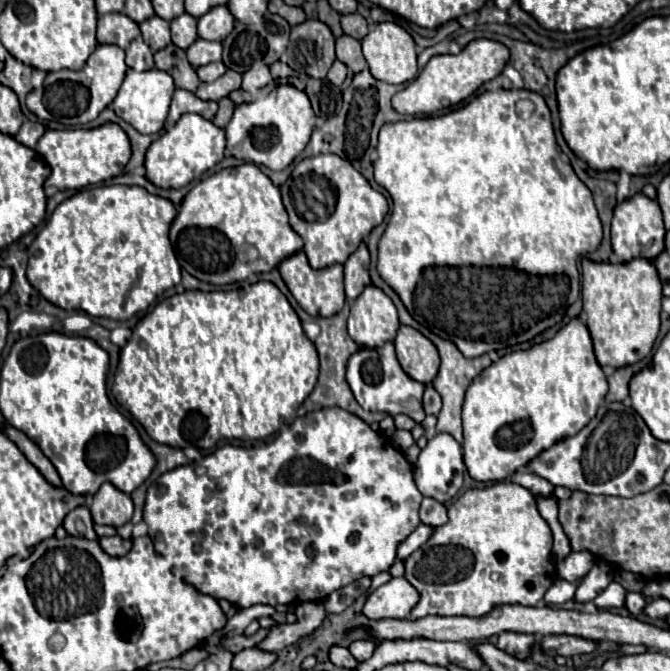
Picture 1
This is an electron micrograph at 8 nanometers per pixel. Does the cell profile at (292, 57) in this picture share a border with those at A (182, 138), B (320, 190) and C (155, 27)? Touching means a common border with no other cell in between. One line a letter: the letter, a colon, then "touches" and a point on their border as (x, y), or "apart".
A: apart
B: apart
C: apart

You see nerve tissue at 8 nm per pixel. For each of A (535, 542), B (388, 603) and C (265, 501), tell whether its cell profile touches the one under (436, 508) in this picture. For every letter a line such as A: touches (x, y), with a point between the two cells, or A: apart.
A: touches (446, 522)
B: apart
C: touches (418, 510)

